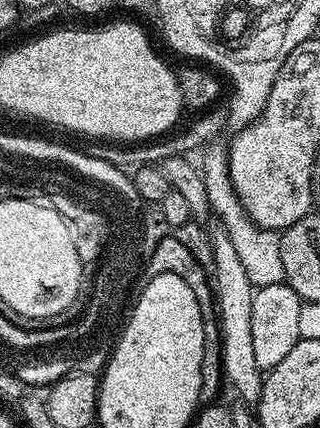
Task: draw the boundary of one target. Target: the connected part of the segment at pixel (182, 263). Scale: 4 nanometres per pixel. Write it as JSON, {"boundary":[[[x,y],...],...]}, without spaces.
{"boundary":[[[166,235],[156,250],[152,251],[145,265],[147,277],[156,274],[176,274],[176,278],[184,278],[188,286],[192,286],[192,294],[196,294],[196,302],[200,302],[200,314],[204,318],[204,362],[202,363],[202,381],[200,382],[199,401],[203,405],[213,404],[219,399],[218,387],[223,387],[224,377],[222,375],[222,335],[218,329],[218,313],[212,299],[212,288],[208,283],[208,272],[202,269],[200,261],[194,257],[194,252],[182,240],[177,240],[177,235]]]}

